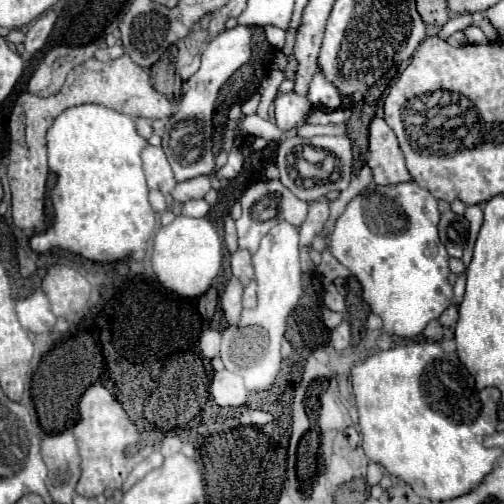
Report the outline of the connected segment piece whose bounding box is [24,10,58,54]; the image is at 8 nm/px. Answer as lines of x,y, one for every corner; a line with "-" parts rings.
48,10
46,14
42,14
26,32
26,40
24,40
24,48
30,52
30,54
36,54
48,40
52,28
54,28
54,22
56,22
58,14
54,10

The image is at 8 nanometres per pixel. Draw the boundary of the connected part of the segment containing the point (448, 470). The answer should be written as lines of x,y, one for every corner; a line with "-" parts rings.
436,342
396,346
372,354
366,362
352,368
352,388
358,406
358,426
366,456
382,464
392,476
402,478
414,492
432,502
464,496
492,472
500,448
484,448
484,438
496,432
500,390
478,390
474,376
460,362
456,352
446,352

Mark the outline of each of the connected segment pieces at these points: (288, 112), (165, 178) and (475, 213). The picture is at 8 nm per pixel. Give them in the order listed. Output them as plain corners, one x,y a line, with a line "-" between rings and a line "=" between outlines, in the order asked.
296,92
278,94
276,100
276,124
282,130
294,128
300,120
304,120
306,112
310,110
310,102
306,96
298,96
=
146,146
142,152
142,162
144,162
148,188
156,188
156,190
168,194
176,186
174,172
172,172
162,148
=
470,206
464,214
464,218
470,222
470,242
474,242
480,226
482,226
482,210
480,206

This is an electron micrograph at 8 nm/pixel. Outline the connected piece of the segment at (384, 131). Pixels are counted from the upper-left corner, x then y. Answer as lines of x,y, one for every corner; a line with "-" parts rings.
374,118
370,124
368,166
372,168
374,182
380,186
412,182
412,176
404,164
404,156
398,146
398,140
392,128
382,118

